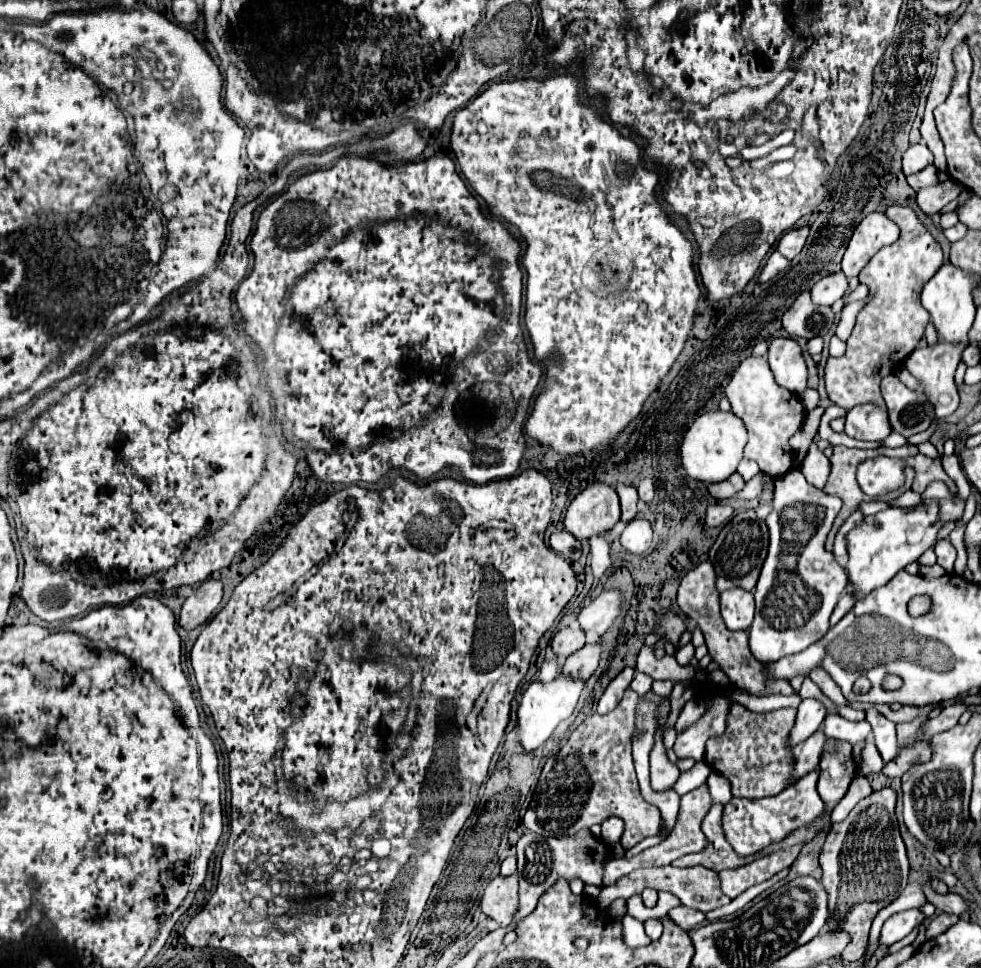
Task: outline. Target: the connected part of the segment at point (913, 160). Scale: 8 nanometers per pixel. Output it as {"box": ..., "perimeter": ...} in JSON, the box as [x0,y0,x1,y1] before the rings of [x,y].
{"box":[903,145,933,173],"perimeter":[[[911,145],[903,155],[903,173],[919,173],[927,165],[933,163],[933,153],[927,149],[927,145]]]}

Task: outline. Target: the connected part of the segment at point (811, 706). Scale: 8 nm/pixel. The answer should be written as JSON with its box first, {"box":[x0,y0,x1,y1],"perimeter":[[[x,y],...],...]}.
{"box":[789,699,827,747],"perimeter":[[[803,699],[803,703],[797,709],[795,725],[793,725],[791,733],[789,733],[789,747],[795,747],[797,743],[801,743],[809,735],[813,735],[821,727],[825,715],[827,715],[827,709],[825,709],[825,705],[821,701]]]}

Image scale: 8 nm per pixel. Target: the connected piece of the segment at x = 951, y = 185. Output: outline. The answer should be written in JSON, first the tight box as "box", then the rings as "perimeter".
{"box":[917,179,963,216],"perimeter":[[[949,179],[949,181],[937,183],[933,187],[921,189],[917,193],[917,205],[919,205],[919,209],[923,213],[932,216],[939,213],[947,203],[957,199],[961,191],[963,191],[963,185],[953,181],[953,179]]]}

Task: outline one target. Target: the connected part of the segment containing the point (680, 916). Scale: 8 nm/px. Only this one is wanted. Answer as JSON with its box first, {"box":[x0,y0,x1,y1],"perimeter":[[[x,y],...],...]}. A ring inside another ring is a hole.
{"box":[669,905,705,931],"perimeter":[[[685,905],[673,907],[673,911],[669,911],[669,917],[671,917],[677,925],[681,925],[685,931],[687,931],[687,929],[693,929],[695,925],[699,925],[699,923],[705,921],[705,915],[703,915],[701,911],[689,909],[689,907],[685,907]]]}

